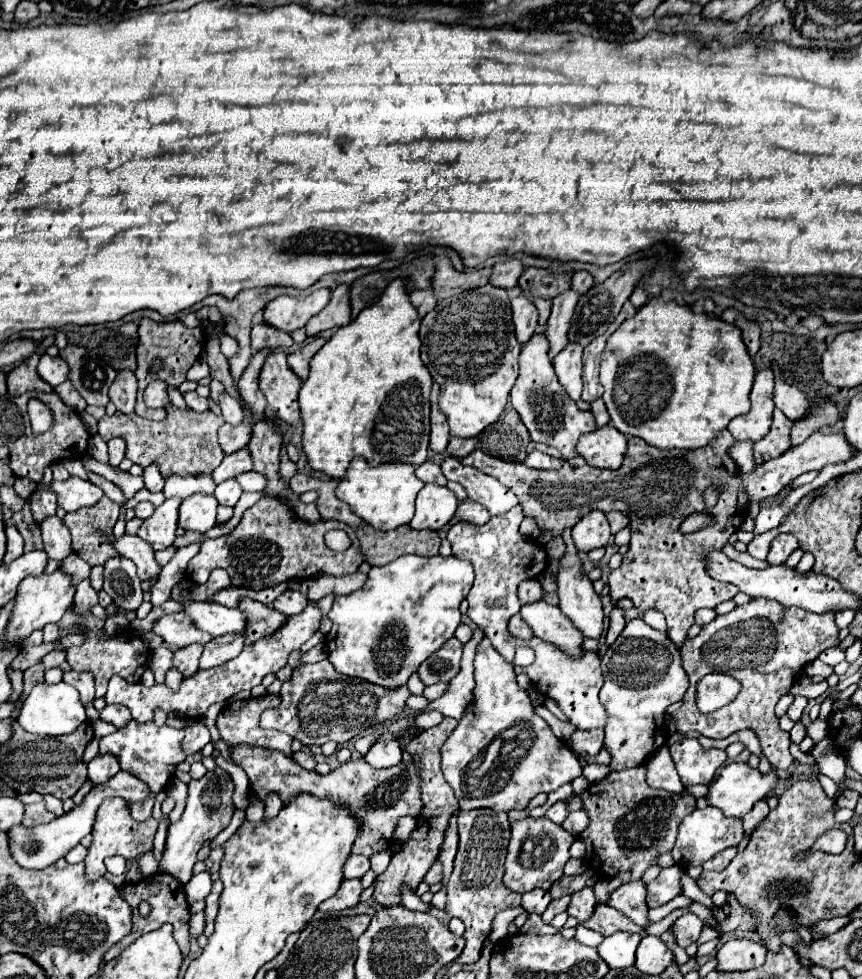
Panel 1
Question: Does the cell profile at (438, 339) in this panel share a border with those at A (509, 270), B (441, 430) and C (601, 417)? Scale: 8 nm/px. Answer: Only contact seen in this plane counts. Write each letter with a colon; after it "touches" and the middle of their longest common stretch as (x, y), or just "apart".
A: touches (497, 287)
B: touches (441, 411)
C: apart

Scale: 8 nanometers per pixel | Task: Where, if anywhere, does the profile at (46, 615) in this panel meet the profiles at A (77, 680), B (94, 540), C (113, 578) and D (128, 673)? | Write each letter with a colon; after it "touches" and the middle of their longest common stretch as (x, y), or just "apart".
A: apart
B: apart
C: apart
D: touches (64, 613)

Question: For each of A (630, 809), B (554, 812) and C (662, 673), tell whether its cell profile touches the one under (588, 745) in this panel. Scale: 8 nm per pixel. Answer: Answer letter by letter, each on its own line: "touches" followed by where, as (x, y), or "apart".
A: apart
B: apart
C: touches (604, 736)

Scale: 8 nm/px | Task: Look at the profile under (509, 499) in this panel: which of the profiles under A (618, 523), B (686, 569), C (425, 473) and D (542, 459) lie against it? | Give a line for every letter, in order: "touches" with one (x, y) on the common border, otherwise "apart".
A: apart
B: touches (492, 477)
C: touches (442, 473)
D: apart

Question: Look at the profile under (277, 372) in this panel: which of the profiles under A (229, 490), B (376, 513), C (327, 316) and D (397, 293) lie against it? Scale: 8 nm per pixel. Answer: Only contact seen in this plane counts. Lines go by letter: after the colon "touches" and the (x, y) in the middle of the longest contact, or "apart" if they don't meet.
A: apart
B: apart
C: apart
D: touches (298, 401)

